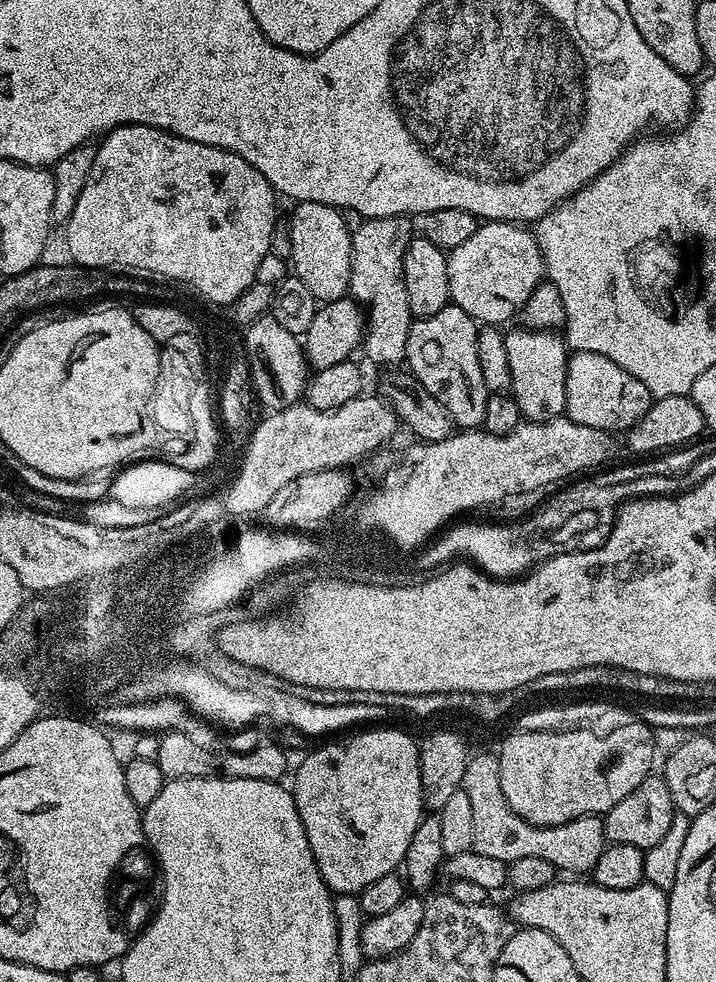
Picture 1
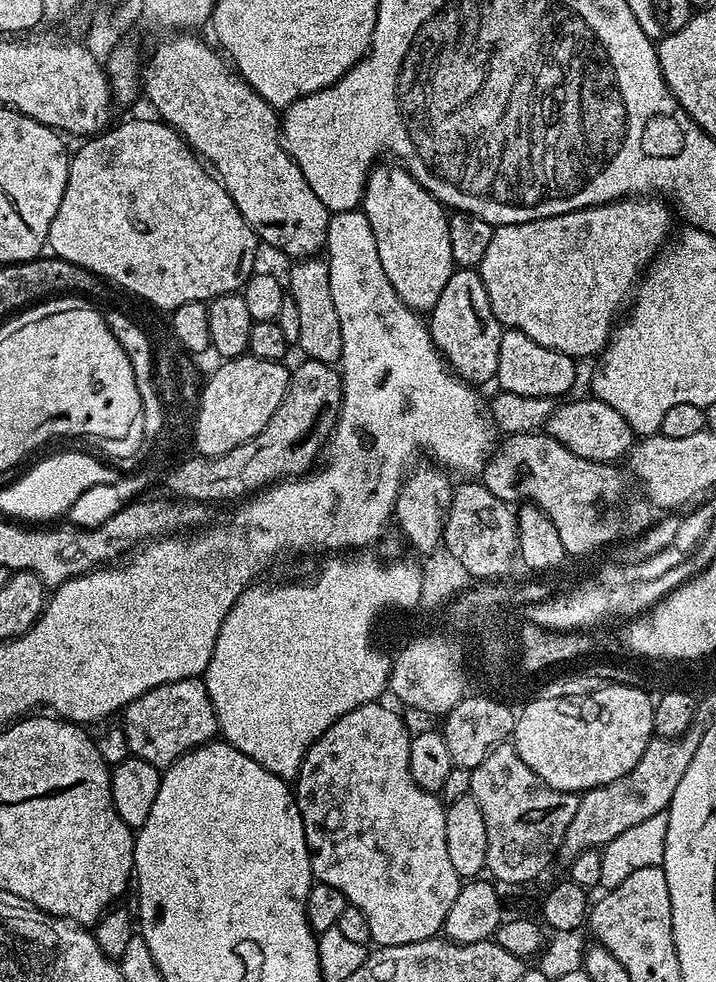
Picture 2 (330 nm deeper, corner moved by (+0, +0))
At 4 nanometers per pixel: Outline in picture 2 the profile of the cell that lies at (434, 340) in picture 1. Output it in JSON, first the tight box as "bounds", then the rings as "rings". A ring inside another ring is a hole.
{"bounds":[430,268,502,386],"rings":[[[456,268],[453,271],[450,282],[446,282],[446,290],[442,290],[438,302],[432,307],[430,331],[445,365],[460,379],[473,386],[481,386],[495,377],[502,325],[490,306],[490,294],[486,294],[479,271],[471,268]]]}

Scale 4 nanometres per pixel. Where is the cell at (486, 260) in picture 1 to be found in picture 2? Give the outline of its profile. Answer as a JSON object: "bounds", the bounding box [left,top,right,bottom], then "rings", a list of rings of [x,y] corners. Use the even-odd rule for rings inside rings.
{"bounds":[478,198,673,358],"rings":[[[625,198],[615,200],[609,204],[599,204],[593,208],[574,210],[573,212],[558,214],[557,216],[542,218],[541,220],[531,220],[521,224],[499,225],[493,231],[490,238],[490,246],[486,250],[486,255],[482,258],[478,271],[482,282],[486,286],[486,294],[490,294],[490,306],[494,310],[494,314],[499,318],[501,325],[505,329],[526,334],[526,338],[534,338],[534,342],[538,342],[538,346],[546,346],[550,350],[558,350],[562,354],[573,358],[592,355],[592,357],[595,357],[603,352],[604,347],[612,338],[614,325],[618,320],[616,315],[619,314],[620,307],[624,303],[627,305],[633,299],[648,265],[652,263],[652,259],[654,259],[657,252],[665,247],[666,241],[669,239],[668,231],[672,228],[673,213],[670,211],[670,208],[670,213],[668,213],[667,207],[669,208],[669,205],[660,198]]]}

